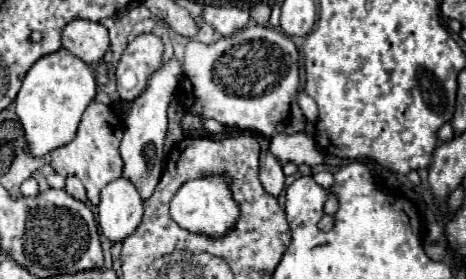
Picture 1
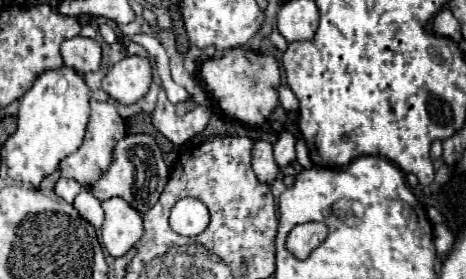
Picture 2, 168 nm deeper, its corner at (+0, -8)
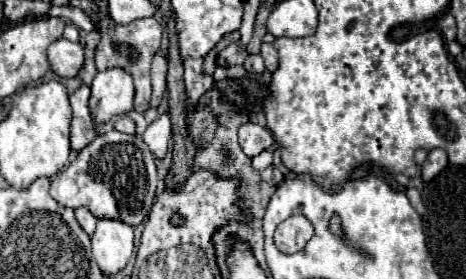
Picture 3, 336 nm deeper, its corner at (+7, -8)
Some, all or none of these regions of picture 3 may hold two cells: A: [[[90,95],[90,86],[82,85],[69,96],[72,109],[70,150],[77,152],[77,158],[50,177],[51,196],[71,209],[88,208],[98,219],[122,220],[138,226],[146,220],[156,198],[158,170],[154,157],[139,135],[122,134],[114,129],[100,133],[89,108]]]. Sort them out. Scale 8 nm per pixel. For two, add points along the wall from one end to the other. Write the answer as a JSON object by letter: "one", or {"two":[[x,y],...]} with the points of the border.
{"A":{"two":[[100,133],[91,143],[77,153]]}}

